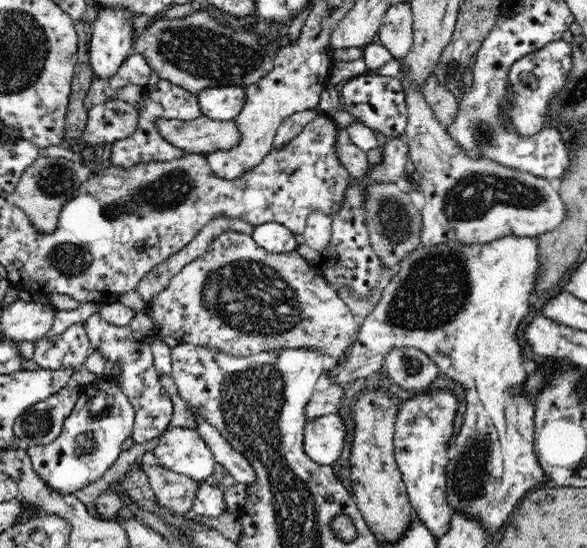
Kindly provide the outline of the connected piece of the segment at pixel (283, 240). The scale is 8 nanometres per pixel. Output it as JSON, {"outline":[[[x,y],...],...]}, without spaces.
{"outline":[[[268,221],[254,228],[253,240],[268,252],[286,253],[297,250],[295,235],[283,224]]]}

